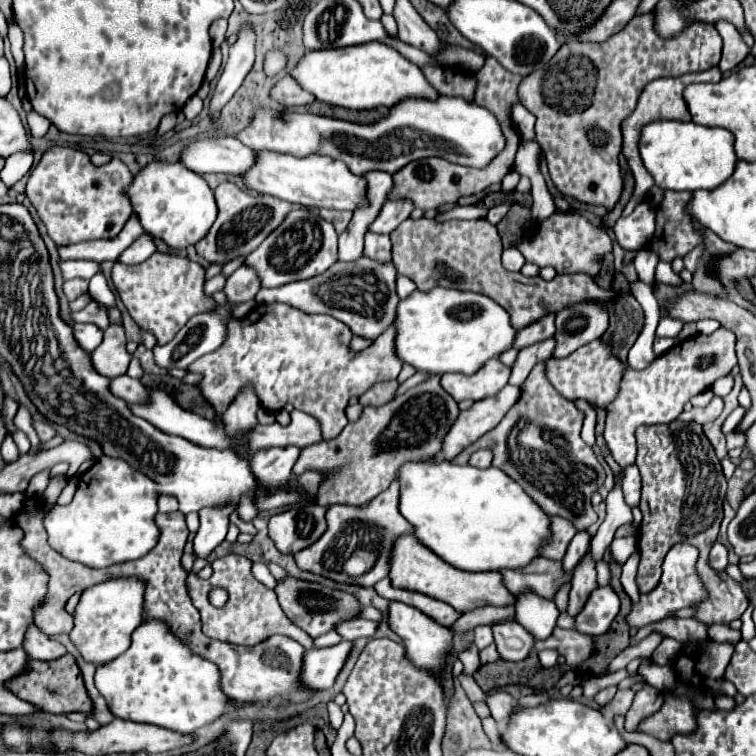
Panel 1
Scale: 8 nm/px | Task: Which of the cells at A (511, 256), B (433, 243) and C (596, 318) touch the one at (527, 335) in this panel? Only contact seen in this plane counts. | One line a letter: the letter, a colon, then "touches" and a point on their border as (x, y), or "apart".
A: apart
B: touches (535, 321)
C: touches (554, 325)

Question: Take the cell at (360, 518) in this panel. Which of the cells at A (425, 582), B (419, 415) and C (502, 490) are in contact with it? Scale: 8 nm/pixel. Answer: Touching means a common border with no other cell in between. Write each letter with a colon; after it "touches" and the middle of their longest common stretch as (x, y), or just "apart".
A: touches (391, 550)
B: touches (364, 503)
C: touches (399, 510)

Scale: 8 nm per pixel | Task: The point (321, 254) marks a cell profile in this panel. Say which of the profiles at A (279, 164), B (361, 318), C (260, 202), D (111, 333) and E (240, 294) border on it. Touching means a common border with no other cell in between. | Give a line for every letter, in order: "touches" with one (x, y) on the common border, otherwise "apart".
A: touches (311, 208)
B: touches (300, 279)
C: touches (273, 230)
D: apart
E: touches (256, 273)

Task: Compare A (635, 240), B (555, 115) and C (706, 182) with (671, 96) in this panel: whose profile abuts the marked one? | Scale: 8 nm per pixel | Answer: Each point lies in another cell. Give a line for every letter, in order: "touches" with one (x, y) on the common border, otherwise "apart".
A: touches (633, 209)
B: touches (644, 89)
C: touches (639, 138)

